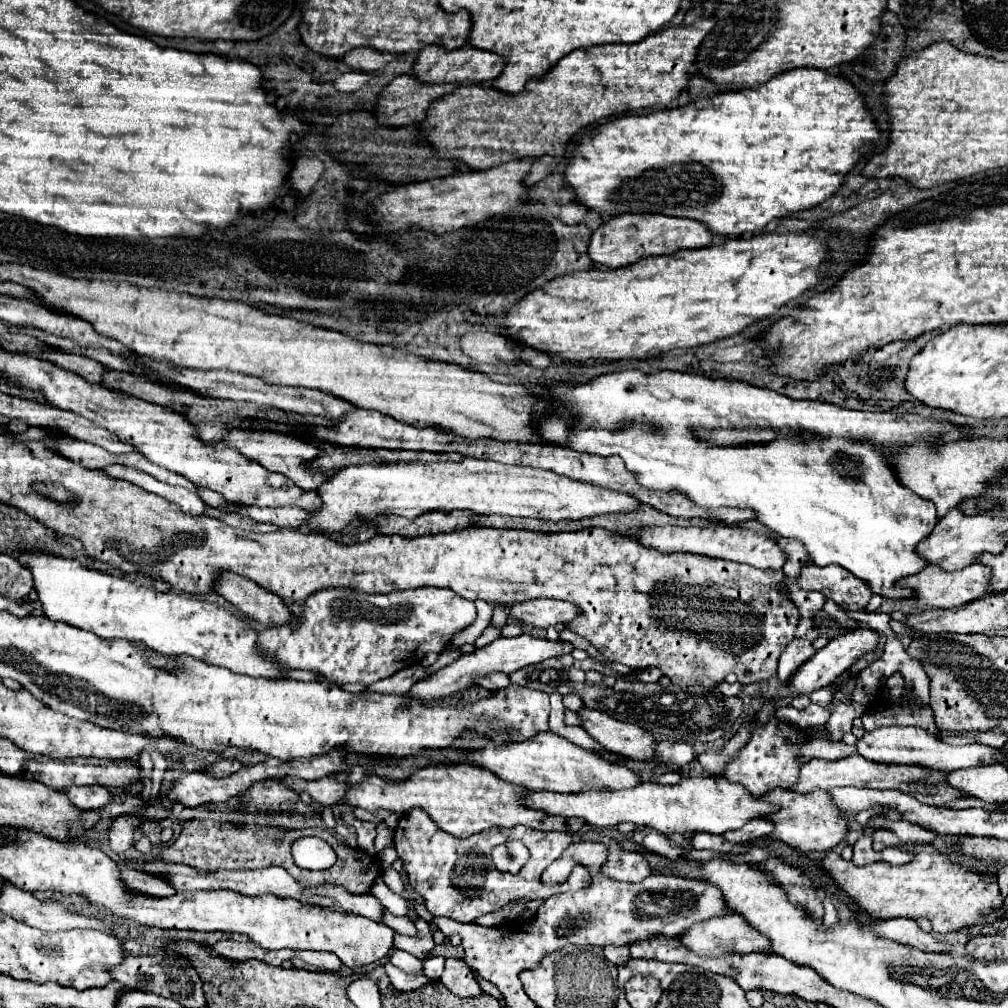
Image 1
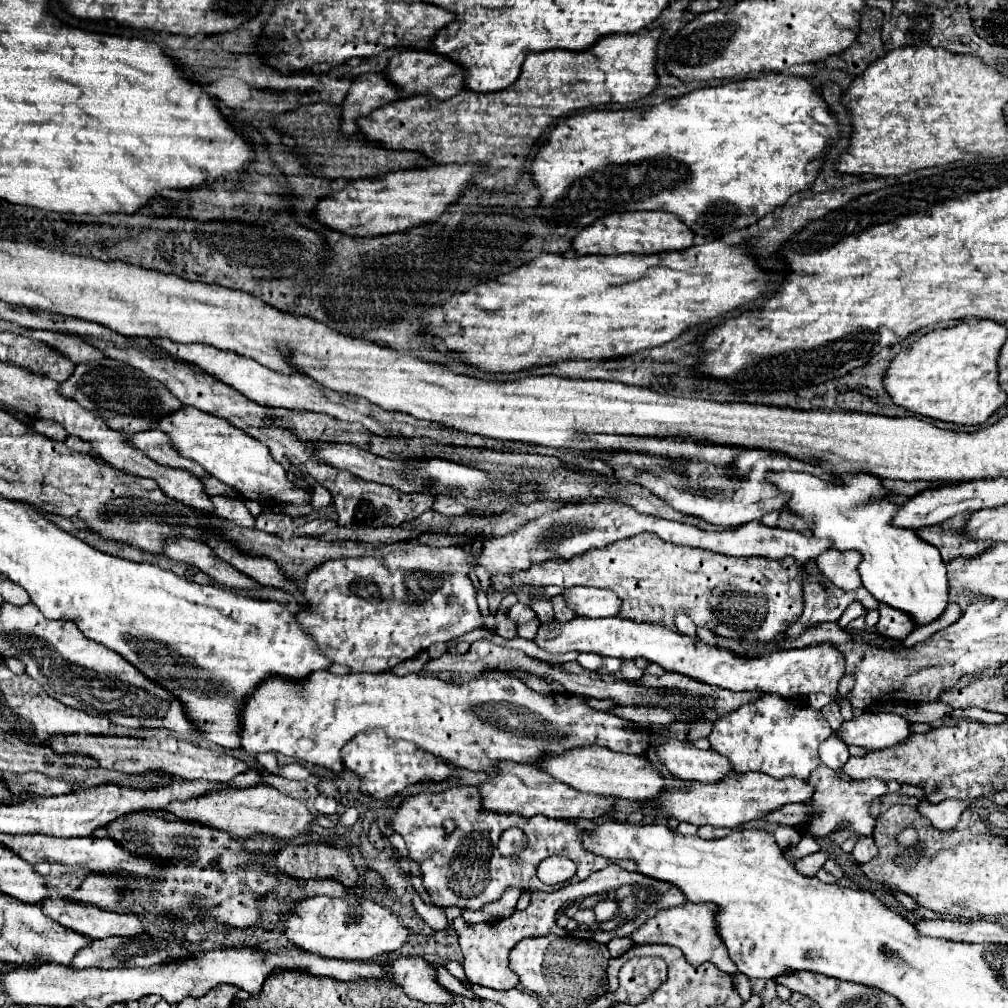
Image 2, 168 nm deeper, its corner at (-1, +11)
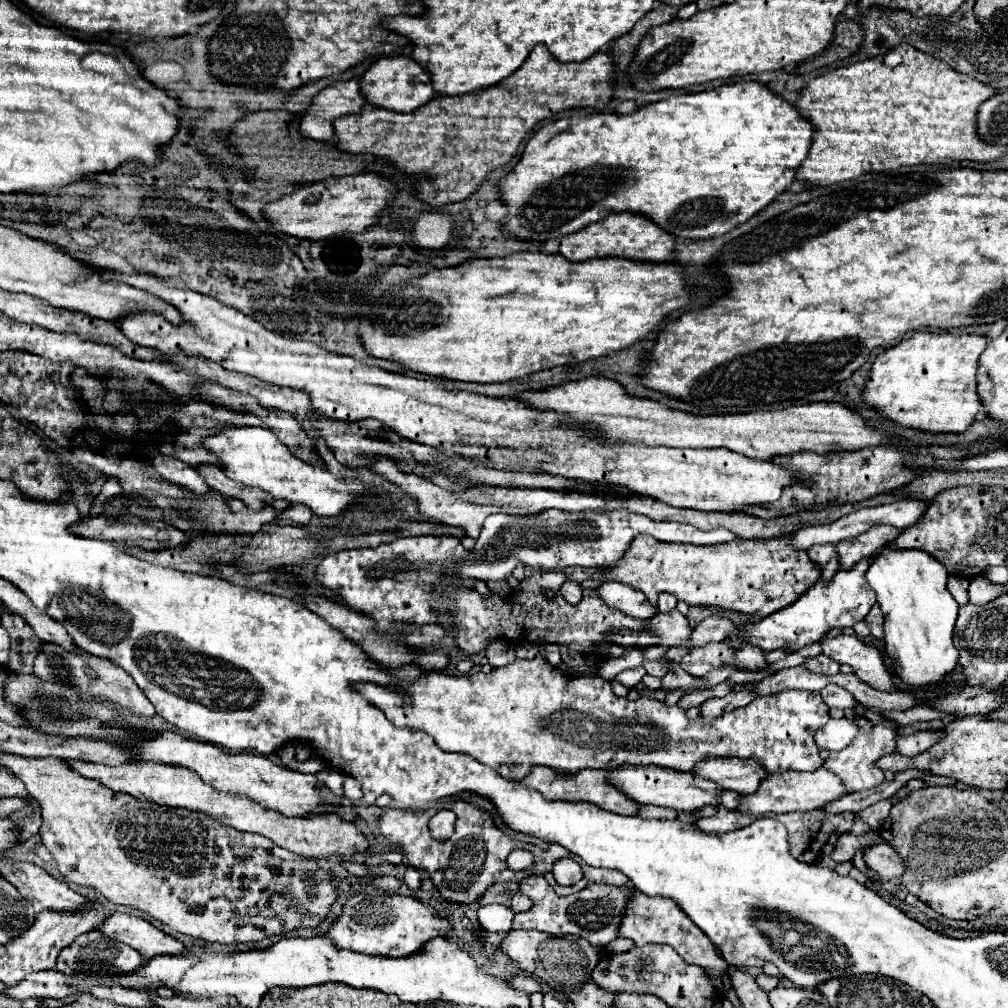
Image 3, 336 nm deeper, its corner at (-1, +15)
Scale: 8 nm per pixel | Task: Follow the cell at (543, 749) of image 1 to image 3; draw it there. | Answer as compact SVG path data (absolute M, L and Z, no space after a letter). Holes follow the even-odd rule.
M634 766L634 768L618 768L618 772L608 772L614 784L622 788L632 800L638 800L638 804L656 804L666 806L674 810L684 812L698 812L704 806L720 806L722 788L714 784L712 780L706 780L702 776L696 776L692 772L674 772L670 768L658 768L658 766Z

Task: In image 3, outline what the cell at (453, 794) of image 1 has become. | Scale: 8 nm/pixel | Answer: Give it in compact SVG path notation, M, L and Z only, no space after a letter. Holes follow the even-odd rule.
M532 768L530 776L526 776L526 780L520 780L520 784L526 784L528 788L536 788L542 796L546 796L546 800L568 800L568 802L592 802L604 810L616 812L616 814L624 814L624 816L636 816L640 810L640 804L632 798L628 798L624 792L620 792L618 788L610 786L610 778L606 772L578 772L578 776L570 776L570 780L558 780L558 776L554 776L554 772L550 772L550 768Z

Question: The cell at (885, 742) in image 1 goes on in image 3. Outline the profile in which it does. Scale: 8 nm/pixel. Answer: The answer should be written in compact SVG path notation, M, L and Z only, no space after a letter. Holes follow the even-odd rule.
M830 718L826 722L826 726L822 726L816 734L814 734L814 742L820 750L842 750L850 744L850 740L854 740L858 732L858 726L846 718L842 720L834 720Z

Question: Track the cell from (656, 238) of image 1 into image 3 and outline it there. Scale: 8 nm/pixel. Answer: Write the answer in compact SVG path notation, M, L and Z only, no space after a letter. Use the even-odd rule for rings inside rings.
M620 212L610 214L604 220L582 228L580 232L564 236L560 240L558 252L570 262L584 262L604 256L618 256L638 262L670 262L674 260L674 238L668 232L662 232L662 228L654 228L654 224L650 224L650 220L646 220L644 216Z

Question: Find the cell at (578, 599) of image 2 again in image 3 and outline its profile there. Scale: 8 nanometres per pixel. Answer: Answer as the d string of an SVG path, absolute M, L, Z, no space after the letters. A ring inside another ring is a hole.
M604 582L598 592L600 592L602 600L606 600L606 604L626 612L632 618L642 618L642 620L646 618L648 620L650 616L654 616L658 612L658 608L654 604L650 604L648 598L640 590L630 588L628 584Z

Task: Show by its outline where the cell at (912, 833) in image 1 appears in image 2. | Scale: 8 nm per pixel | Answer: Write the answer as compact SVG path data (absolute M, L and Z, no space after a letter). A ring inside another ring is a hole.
M920 800L916 810L932 822L938 830L954 830L954 826L960 822L962 812L966 810L966 800L944 800L940 804L932 804L928 800Z

